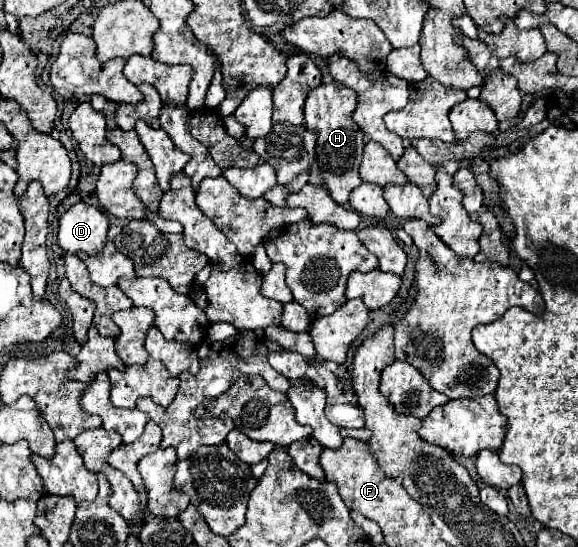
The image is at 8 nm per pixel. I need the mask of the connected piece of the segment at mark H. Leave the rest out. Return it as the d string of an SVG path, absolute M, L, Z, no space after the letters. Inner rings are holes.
M325 76L321 86L311 90L311 94L305 100L305 126L313 132L317 132L317 162L321 166L321 176L325 182L325 188L329 190L331 198L345 206L349 204L349 194L361 184L359 176L359 164L363 156L363 132L359 132L359 126L353 122L351 114L357 104L357 94L335 82L331 76Z

